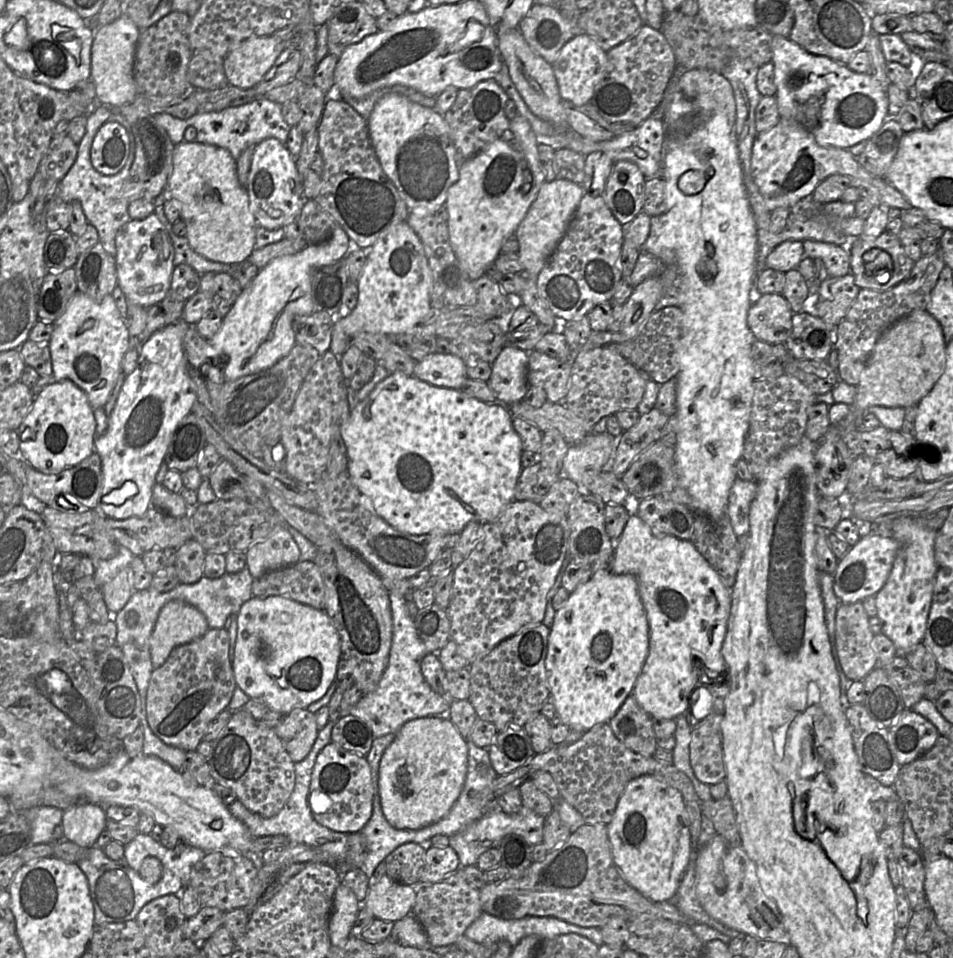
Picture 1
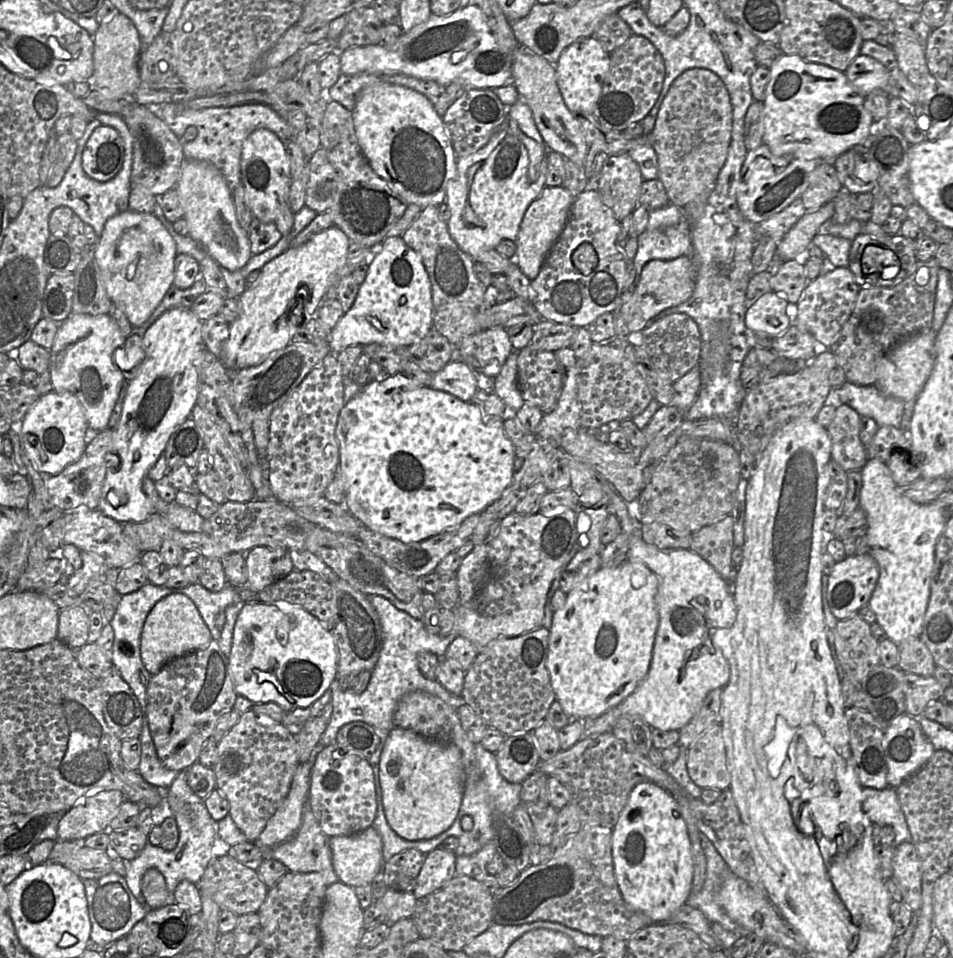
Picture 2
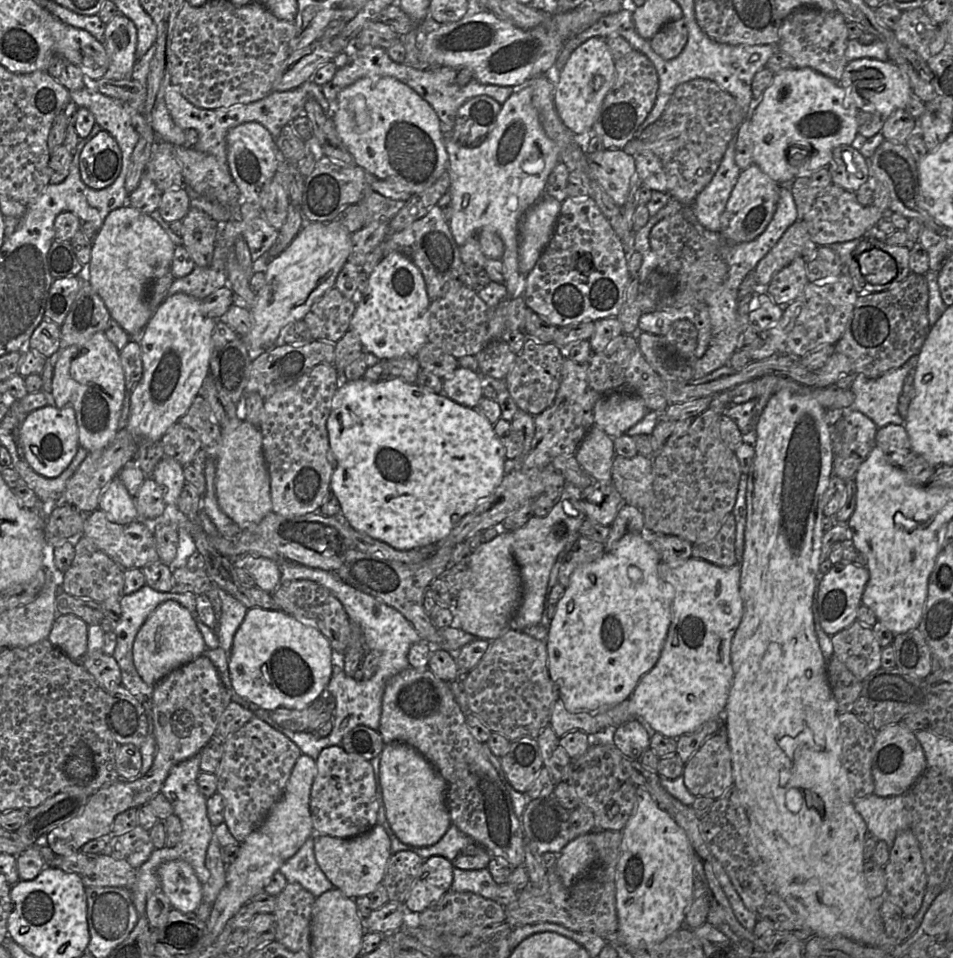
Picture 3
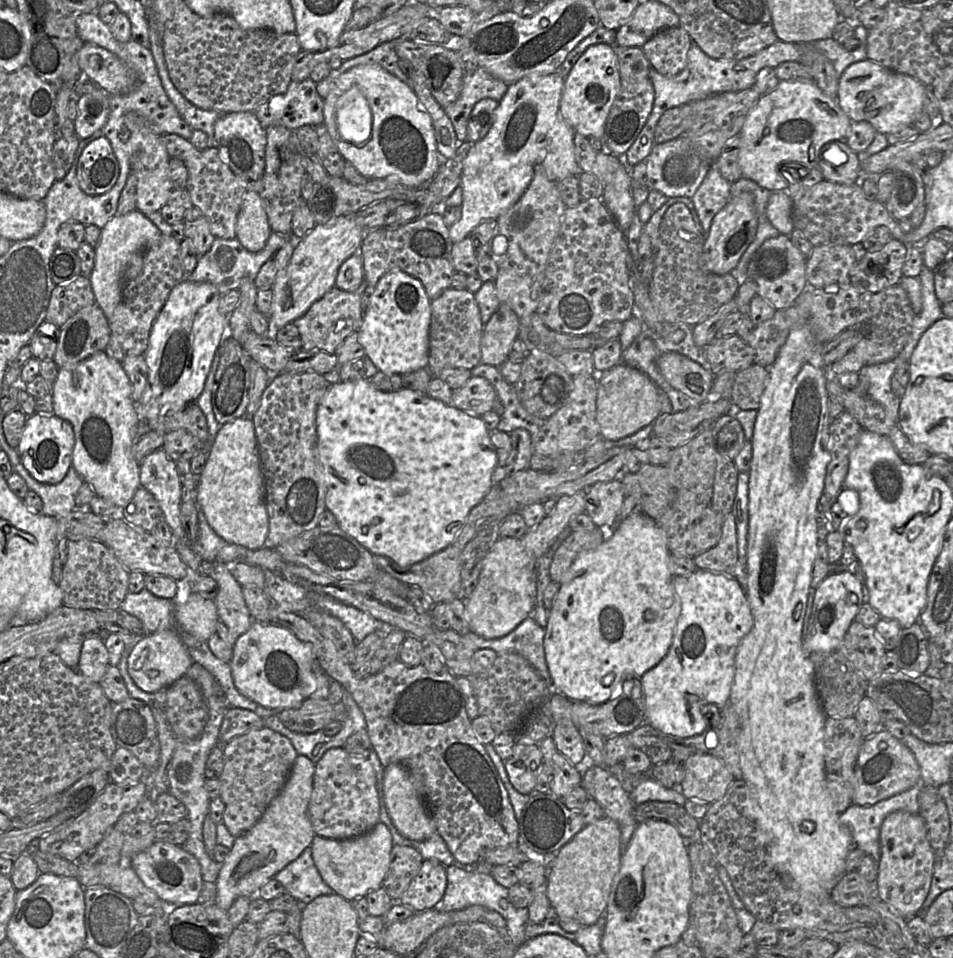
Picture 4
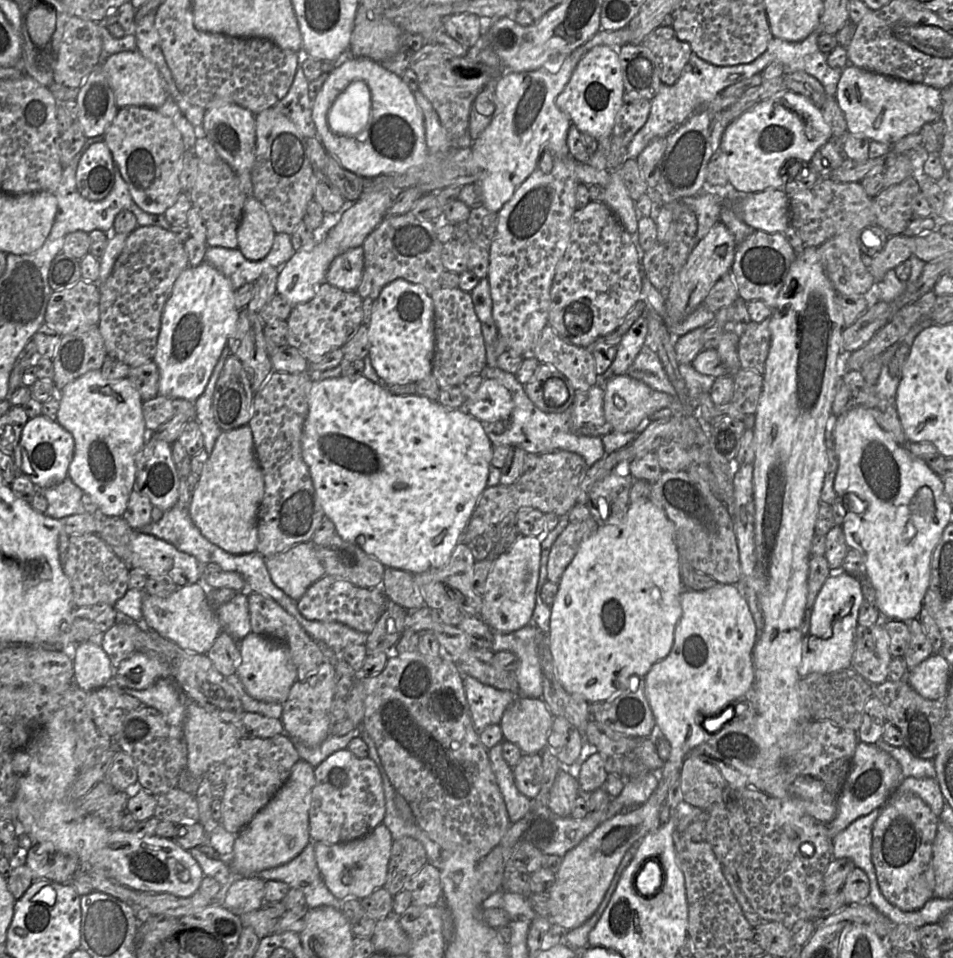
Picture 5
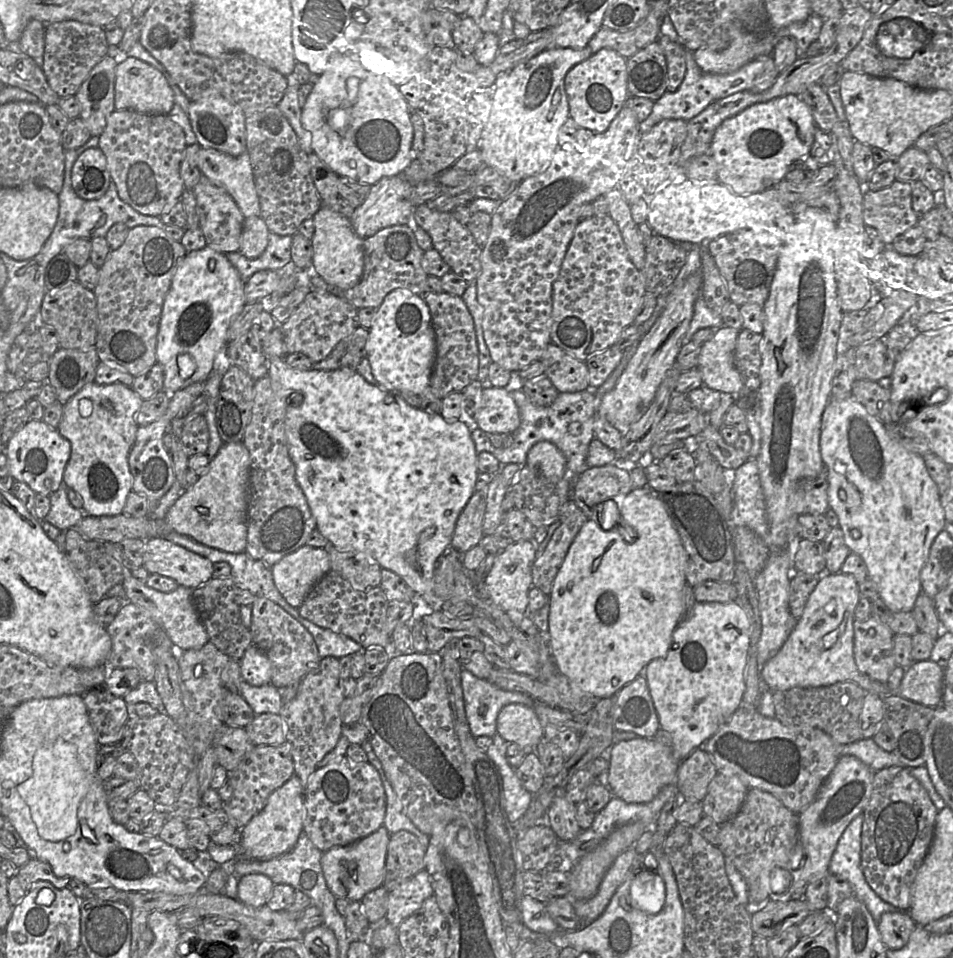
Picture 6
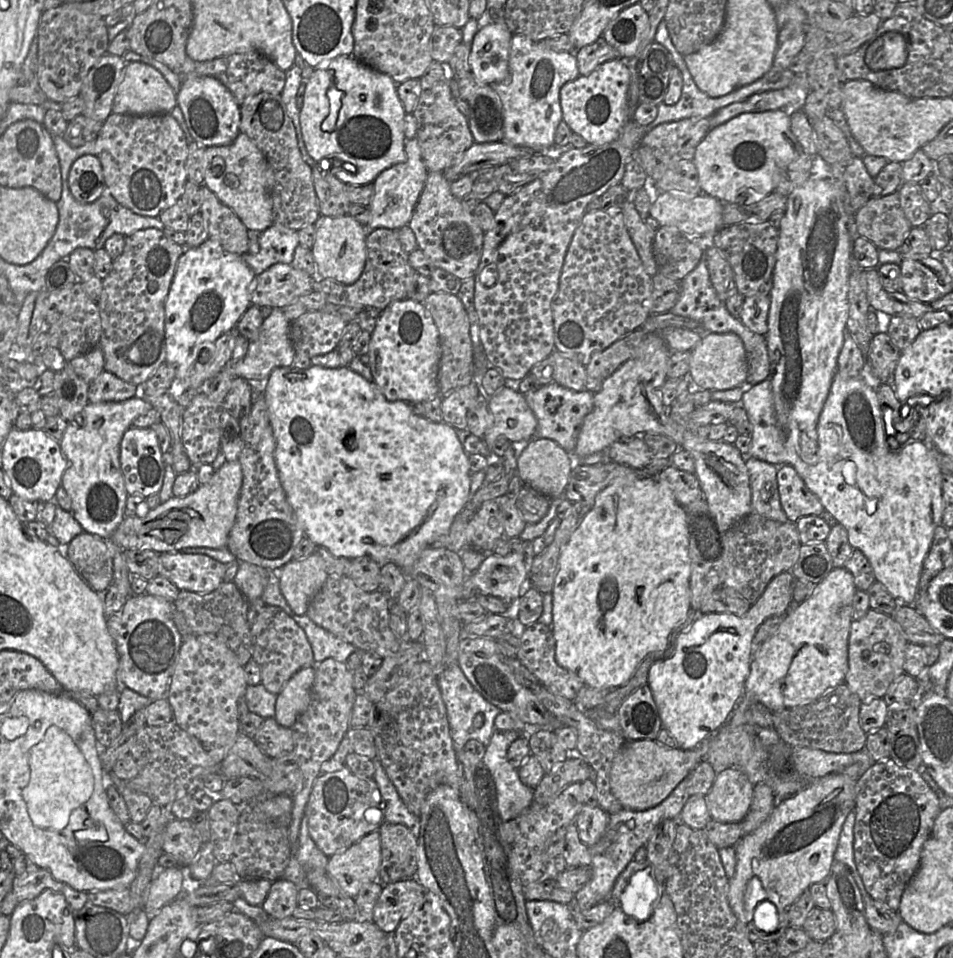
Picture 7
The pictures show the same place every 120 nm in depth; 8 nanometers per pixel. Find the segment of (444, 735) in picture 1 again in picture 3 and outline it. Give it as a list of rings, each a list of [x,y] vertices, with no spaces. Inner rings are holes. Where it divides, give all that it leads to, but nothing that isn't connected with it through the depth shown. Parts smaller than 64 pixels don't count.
[[[403,742],[384,744],[380,753],[380,783],[386,818],[402,843],[423,847],[442,838],[451,825],[445,802],[446,782],[415,748]]]

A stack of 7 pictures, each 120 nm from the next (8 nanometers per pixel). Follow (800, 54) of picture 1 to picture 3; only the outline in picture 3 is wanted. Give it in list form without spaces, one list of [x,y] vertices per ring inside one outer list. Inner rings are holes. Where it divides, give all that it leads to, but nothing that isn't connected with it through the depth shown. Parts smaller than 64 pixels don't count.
[[[808,67],[790,68],[776,73],[761,98],[753,99],[754,101],[755,109],[750,119],[753,163],[779,184],[791,184],[795,178],[823,167],[828,168],[833,150],[839,146],[851,145],[858,135],[859,109],[852,98],[838,82]],[[793,148],[805,150],[801,159],[793,161]]]

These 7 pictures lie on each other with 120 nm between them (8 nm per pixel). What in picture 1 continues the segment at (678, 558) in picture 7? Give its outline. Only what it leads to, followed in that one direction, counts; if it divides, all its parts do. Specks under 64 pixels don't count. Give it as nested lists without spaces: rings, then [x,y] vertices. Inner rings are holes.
[[[597,571],[584,584],[578,586],[570,593],[566,604],[556,611],[553,625],[550,629],[548,639],[548,652],[546,657],[546,671],[551,697],[554,699],[554,706],[557,715],[570,727],[570,729],[587,731],[595,725],[609,723],[617,713],[625,699],[633,694],[635,682],[640,675],[649,650],[649,627],[646,611],[639,593],[638,582],[631,574],[616,574],[614,572]]]

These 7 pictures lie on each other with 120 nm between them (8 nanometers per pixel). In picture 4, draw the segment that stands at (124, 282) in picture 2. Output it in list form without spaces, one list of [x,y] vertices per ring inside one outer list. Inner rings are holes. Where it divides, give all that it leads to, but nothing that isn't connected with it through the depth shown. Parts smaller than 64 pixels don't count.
[[[135,209],[124,215],[114,215],[101,229],[101,237],[95,247],[94,268],[89,275],[96,303],[108,318],[122,299],[125,272],[137,257],[163,235],[147,216]]]

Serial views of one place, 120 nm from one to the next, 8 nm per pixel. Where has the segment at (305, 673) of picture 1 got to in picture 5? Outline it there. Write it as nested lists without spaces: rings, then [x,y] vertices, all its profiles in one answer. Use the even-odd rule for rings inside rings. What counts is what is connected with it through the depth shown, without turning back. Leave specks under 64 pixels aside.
[[[253,632],[238,642],[238,647],[240,665],[236,673],[247,694],[259,701],[283,704],[297,680],[296,668],[286,649],[279,643]]]

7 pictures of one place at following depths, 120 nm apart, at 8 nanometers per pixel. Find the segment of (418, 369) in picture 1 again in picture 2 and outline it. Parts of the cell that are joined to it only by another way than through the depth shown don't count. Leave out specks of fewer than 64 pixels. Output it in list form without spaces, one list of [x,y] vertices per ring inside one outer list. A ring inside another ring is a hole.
[[[450,361],[440,371],[432,374],[429,387],[465,402],[470,402],[478,390],[475,374],[463,361]]]

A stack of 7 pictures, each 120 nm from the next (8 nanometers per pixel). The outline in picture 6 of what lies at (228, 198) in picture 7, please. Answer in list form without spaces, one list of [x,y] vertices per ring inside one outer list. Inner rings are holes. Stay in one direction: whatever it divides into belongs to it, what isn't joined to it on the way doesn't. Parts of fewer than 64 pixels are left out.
[[[201,147],[198,165],[203,175],[231,195],[245,218],[260,216],[260,203],[248,152],[233,157],[213,148]]]

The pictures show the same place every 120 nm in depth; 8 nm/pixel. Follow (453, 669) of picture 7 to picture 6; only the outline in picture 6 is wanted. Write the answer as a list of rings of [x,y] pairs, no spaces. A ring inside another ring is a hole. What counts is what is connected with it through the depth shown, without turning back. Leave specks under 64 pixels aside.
[[[467,670],[461,672],[461,686],[466,718],[473,737],[493,737],[501,709],[512,703],[534,707],[527,694],[502,690],[488,680],[479,679]]]

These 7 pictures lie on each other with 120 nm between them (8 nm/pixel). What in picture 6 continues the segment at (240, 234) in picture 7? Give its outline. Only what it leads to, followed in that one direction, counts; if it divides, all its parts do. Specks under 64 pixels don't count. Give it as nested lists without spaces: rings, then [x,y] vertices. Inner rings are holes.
[[[203,174],[193,188],[193,193],[197,202],[199,227],[205,236],[206,246],[223,254],[238,252],[245,217],[231,195],[224,188],[215,185]]]

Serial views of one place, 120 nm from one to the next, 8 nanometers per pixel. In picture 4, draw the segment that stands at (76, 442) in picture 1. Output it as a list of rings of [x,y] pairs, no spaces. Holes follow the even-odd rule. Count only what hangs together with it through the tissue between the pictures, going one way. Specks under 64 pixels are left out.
[[[34,413],[28,416],[17,447],[21,461],[30,475],[41,483],[59,483],[72,466],[75,434],[71,423],[55,414]]]

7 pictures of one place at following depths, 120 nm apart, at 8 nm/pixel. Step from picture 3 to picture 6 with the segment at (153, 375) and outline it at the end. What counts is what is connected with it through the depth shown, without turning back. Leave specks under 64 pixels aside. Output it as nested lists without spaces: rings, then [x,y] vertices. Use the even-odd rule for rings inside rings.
[[[209,246],[186,254],[165,296],[157,335],[156,356],[164,370],[163,391],[176,392],[208,379],[217,353],[226,347],[228,328],[247,304],[245,282],[226,255]]]

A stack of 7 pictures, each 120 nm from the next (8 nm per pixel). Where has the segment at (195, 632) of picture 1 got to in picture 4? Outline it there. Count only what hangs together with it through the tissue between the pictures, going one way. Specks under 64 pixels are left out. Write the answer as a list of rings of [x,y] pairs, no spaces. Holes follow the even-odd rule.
[[[160,631],[144,635],[128,657],[128,673],[144,692],[165,689],[185,675],[194,662],[176,631]]]

